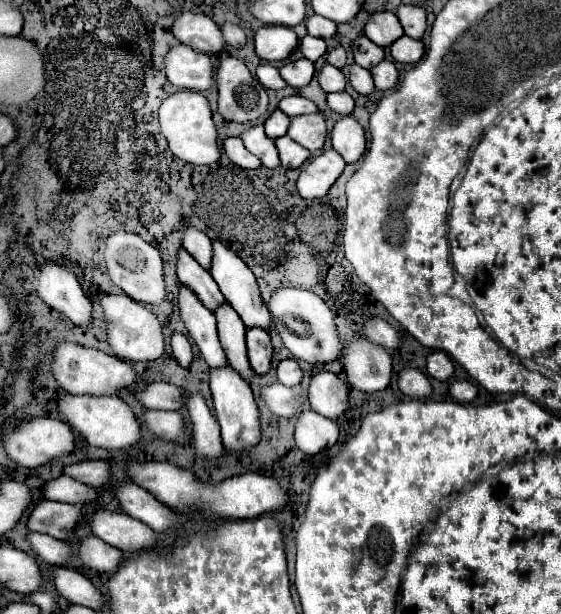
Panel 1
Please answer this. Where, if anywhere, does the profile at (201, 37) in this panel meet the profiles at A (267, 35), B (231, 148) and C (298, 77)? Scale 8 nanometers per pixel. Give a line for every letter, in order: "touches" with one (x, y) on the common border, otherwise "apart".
A: apart
B: apart
C: apart

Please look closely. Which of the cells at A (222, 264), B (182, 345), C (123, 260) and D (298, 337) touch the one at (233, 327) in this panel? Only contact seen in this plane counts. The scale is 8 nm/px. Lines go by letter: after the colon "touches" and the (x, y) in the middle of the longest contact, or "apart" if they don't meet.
A: touches (236, 312)
B: apart
C: apart
D: apart

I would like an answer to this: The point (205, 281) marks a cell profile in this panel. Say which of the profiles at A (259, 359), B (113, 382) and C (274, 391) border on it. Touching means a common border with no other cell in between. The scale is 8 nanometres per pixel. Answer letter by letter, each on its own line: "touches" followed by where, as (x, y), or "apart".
A: apart
B: apart
C: apart

